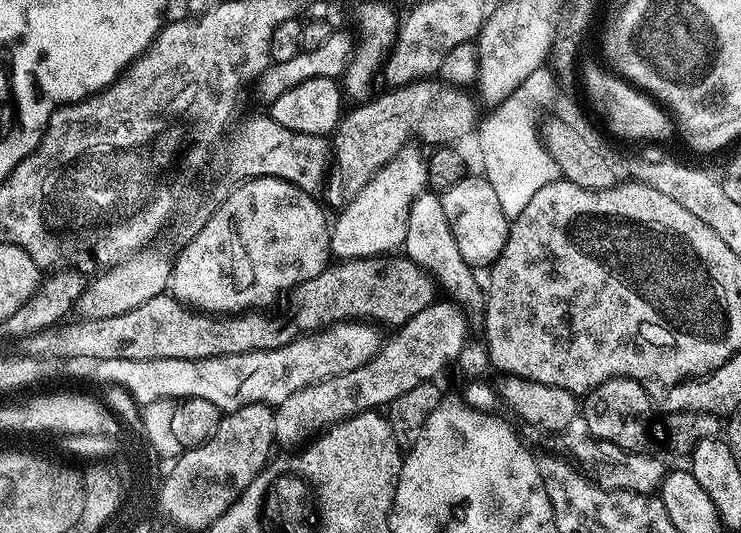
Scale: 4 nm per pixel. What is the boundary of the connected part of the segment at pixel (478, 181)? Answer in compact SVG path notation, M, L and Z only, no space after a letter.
M465 174L454 186L450 186L440 196L442 210L446 210L446 222L450 222L450 230L454 234L454 242L458 242L458 251L470 265L491 266L498 254L502 254L502 246L506 246L509 220L502 214L502 205L498 203L494 186L483 174Z

